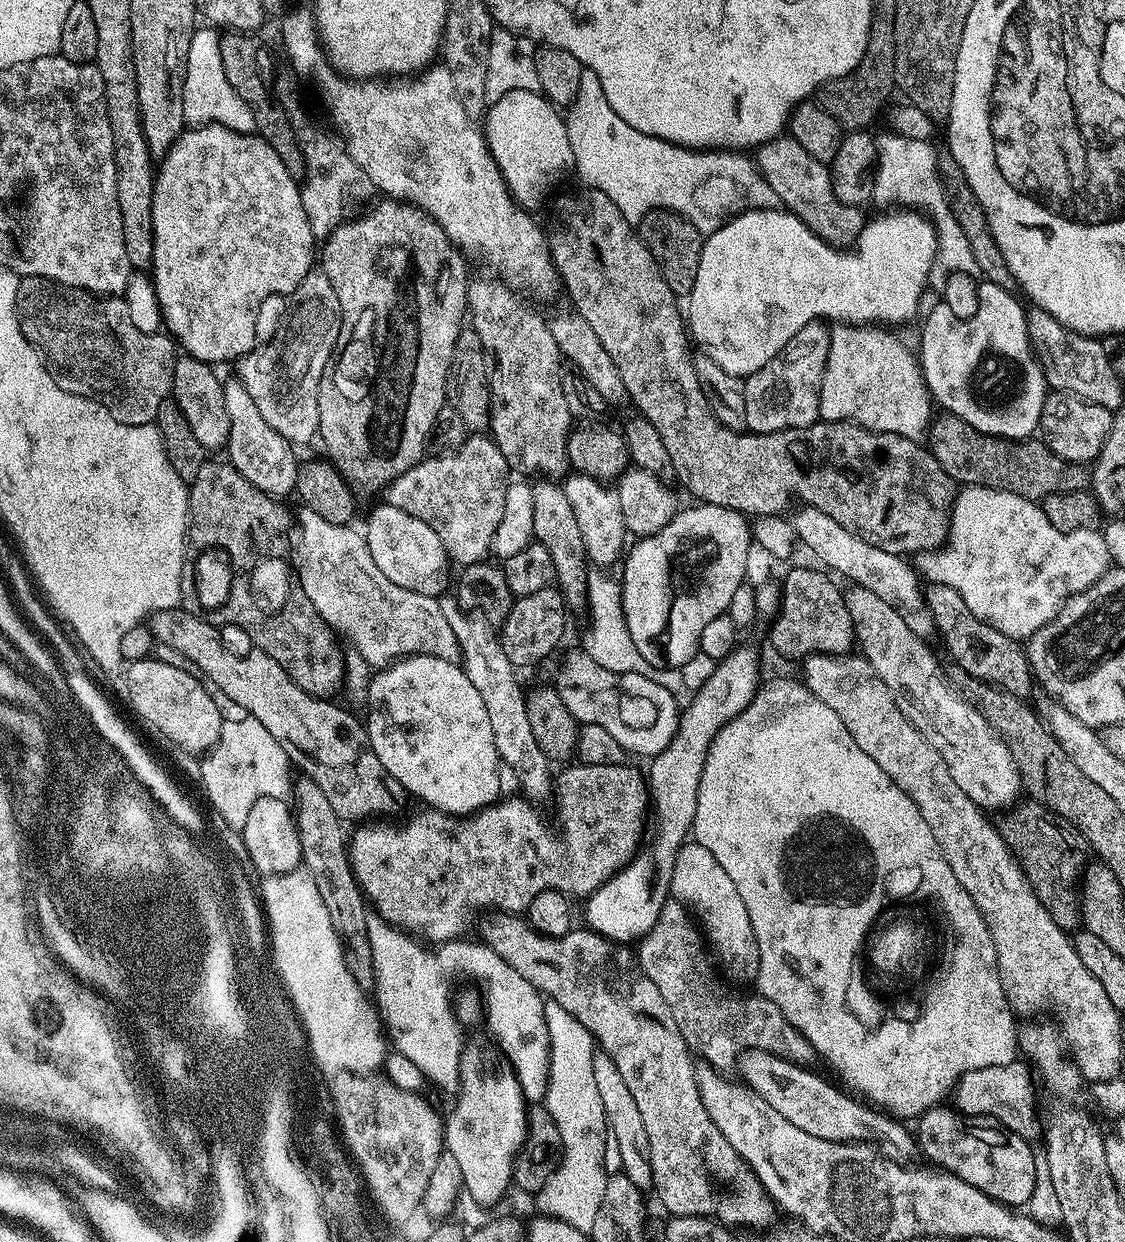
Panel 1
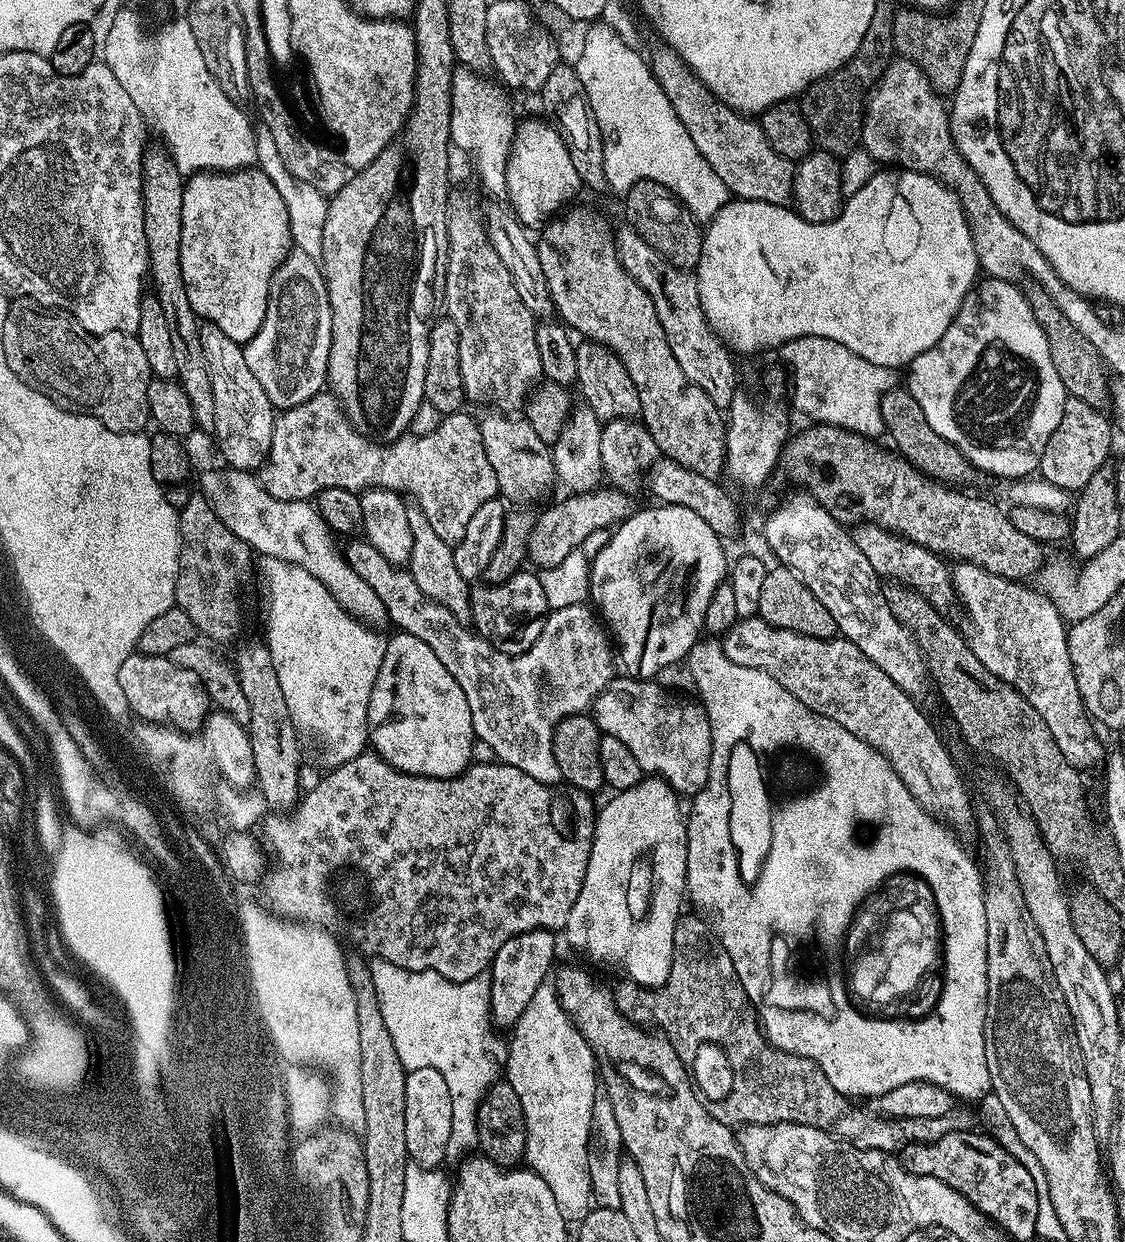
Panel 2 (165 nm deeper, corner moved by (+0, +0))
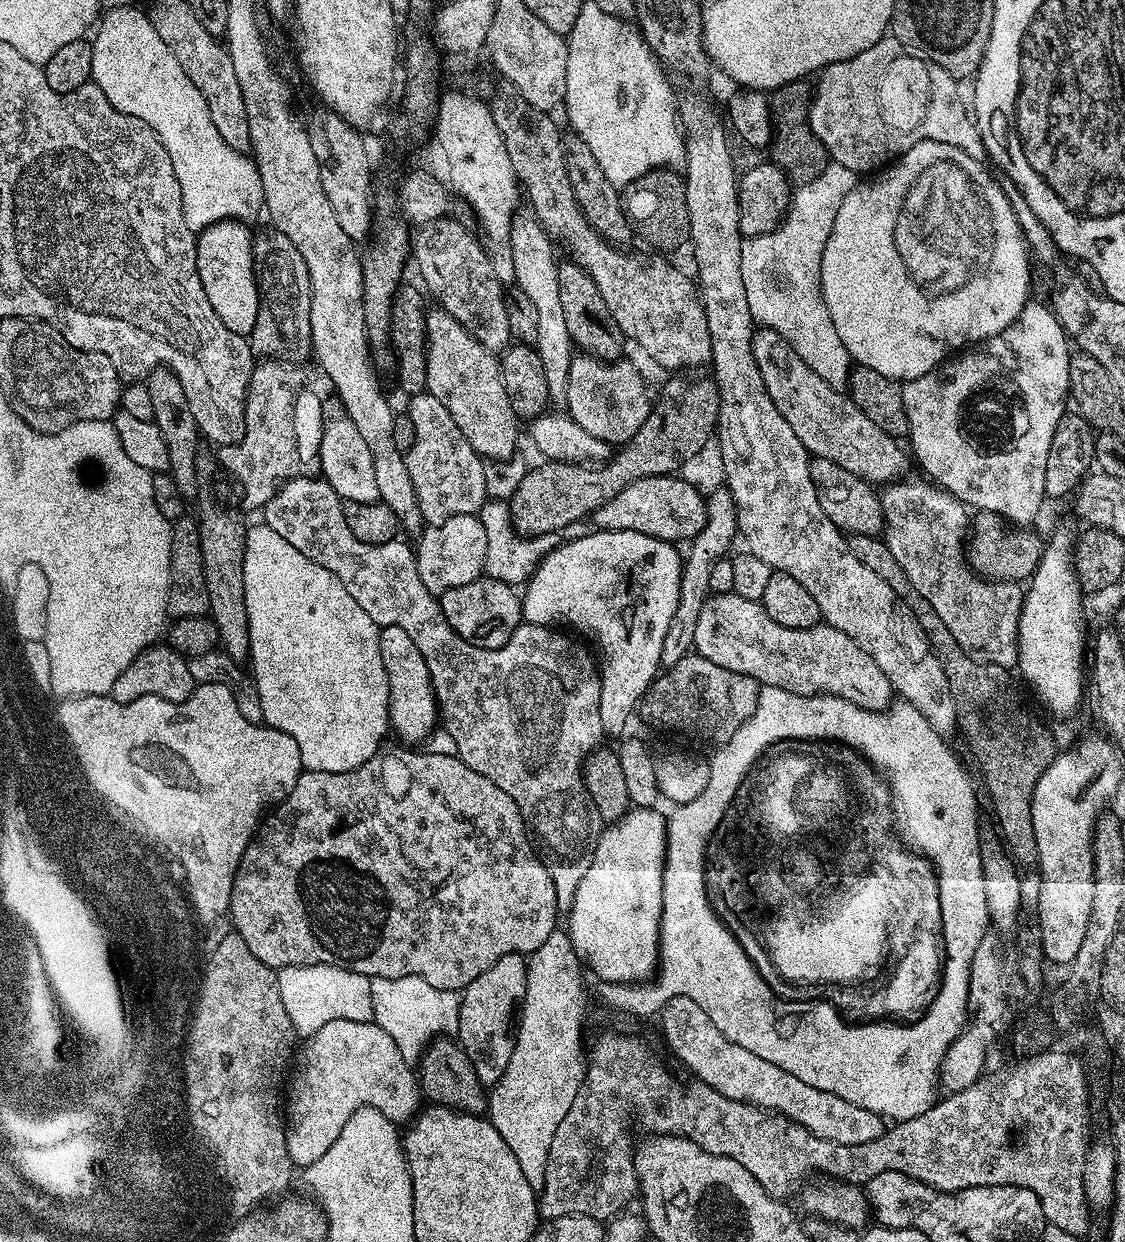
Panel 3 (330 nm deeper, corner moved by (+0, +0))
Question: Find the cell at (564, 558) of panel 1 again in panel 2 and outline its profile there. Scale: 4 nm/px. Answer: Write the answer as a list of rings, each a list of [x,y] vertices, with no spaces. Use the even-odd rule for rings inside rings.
[[[492,412],[489,416],[479,417],[478,425],[482,436],[482,446],[486,450],[486,458],[490,460],[490,466],[494,470],[494,478],[498,478],[498,492],[505,501],[511,502],[516,506],[532,506],[535,500],[540,500],[548,491],[551,490],[552,484],[557,483],[556,471],[549,445],[534,434],[534,426],[523,418],[511,420],[508,416],[503,416],[500,412]]]

